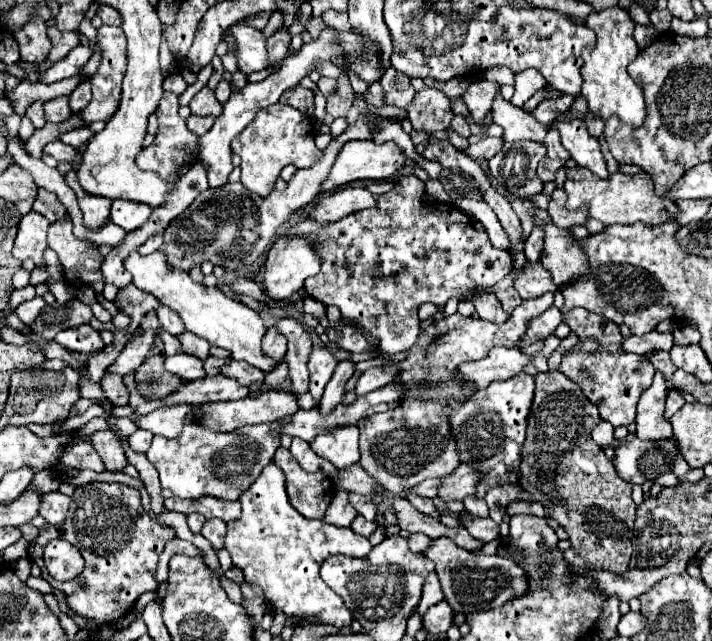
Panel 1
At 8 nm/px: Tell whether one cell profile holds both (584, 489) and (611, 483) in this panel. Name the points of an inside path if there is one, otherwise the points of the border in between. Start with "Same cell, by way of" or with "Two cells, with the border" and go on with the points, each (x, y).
Same cell, by way of (598, 484)

